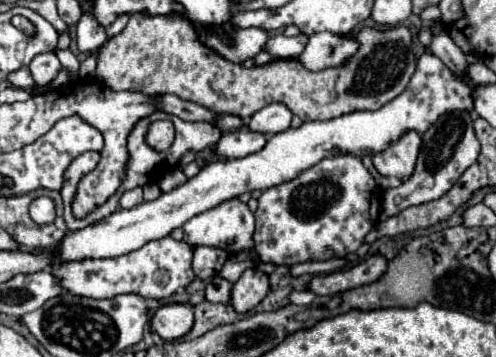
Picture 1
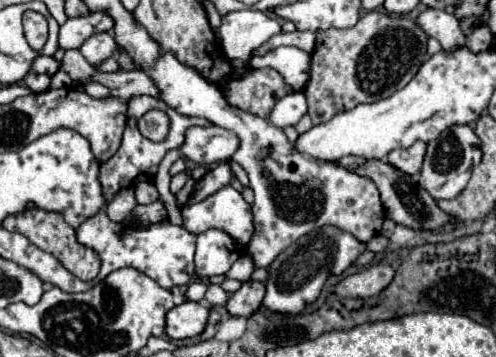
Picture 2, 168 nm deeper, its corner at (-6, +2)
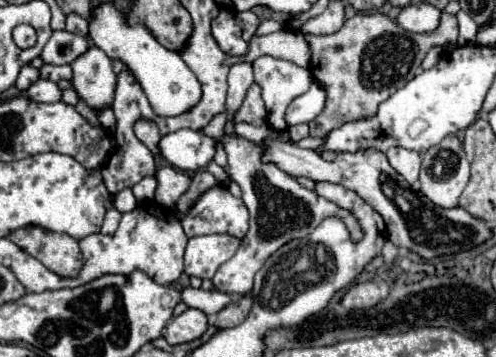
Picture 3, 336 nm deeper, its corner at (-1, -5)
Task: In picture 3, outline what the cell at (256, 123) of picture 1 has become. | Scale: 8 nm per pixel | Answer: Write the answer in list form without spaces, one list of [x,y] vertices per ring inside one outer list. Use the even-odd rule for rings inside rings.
[[[314,81],[310,89],[304,95],[296,97],[286,109],[286,125],[290,127],[290,125],[312,121],[324,109],[324,101],[326,101],[326,91]]]

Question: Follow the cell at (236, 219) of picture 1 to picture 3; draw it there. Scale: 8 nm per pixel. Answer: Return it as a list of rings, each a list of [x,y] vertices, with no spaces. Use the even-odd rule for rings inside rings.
[[[216,185],[200,195],[182,219],[182,227],[188,237],[226,233],[244,239],[248,231],[248,209],[242,199],[234,197],[224,185]]]

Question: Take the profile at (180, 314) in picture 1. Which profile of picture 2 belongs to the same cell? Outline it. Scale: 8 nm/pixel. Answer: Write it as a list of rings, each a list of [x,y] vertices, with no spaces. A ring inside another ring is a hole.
[[[185,302],[167,312],[165,332],[173,340],[193,338],[205,330],[207,318],[209,318],[209,308],[201,306],[199,302]]]

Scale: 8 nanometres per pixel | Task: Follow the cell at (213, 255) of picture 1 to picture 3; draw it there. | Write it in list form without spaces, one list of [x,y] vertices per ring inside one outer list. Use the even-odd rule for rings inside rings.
[[[198,235],[188,241],[184,255],[184,273],[200,279],[212,279],[222,263],[226,263],[240,247],[240,241],[232,235]]]

